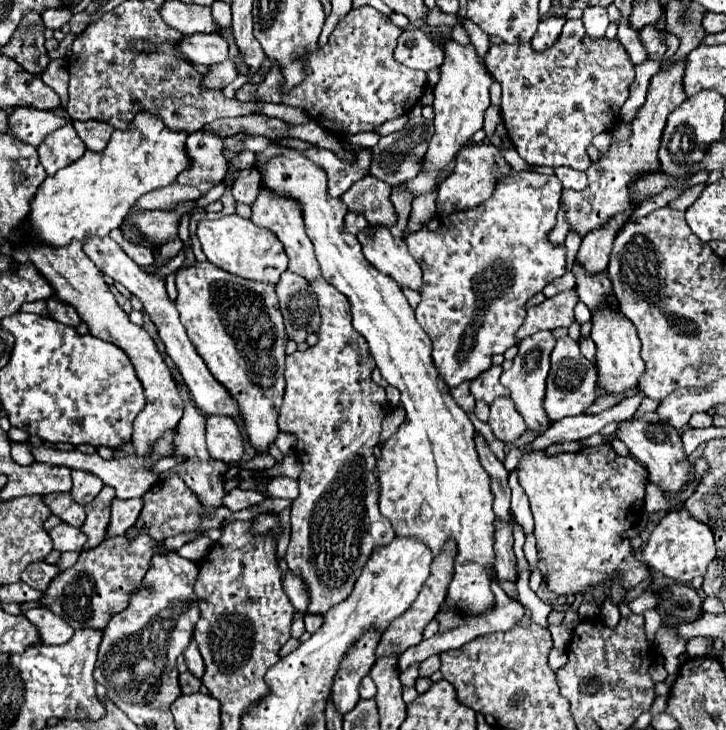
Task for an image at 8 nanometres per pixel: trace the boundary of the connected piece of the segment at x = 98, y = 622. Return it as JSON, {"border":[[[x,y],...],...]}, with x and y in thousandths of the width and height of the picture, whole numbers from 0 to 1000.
{"border":[[[200,730],[189,733],[189,738],[175,738],[172,733],[145,738],[136,749],[112,755],[106,771],[70,796],[56,826],[76,842],[87,845],[101,862],[142,864],[156,842],[178,832],[183,810],[197,801],[194,796],[208,777],[211,760],[227,758],[230,755],[222,749],[222,741],[213,741]]]}

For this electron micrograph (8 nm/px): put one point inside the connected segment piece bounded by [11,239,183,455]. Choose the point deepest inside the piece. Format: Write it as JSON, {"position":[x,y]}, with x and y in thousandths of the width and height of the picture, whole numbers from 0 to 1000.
{"position":[105,386]}

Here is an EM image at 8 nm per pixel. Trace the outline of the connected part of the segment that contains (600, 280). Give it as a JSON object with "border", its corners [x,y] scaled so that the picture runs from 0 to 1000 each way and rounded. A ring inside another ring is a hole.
{"border":[[[789,360],[789,377],[795,379],[795,399],[798,399],[798,410],[814,423],[820,426],[825,418],[836,415],[842,410],[842,388],[833,371],[822,374],[822,377],[806,377],[806,368],[800,366],[800,360]]]}

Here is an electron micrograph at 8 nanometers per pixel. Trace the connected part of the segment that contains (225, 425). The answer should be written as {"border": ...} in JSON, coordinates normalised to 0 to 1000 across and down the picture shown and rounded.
{"border":[[[293,568],[285,574],[285,615],[293,629],[307,634],[326,634],[335,626],[337,599],[318,571]]]}

